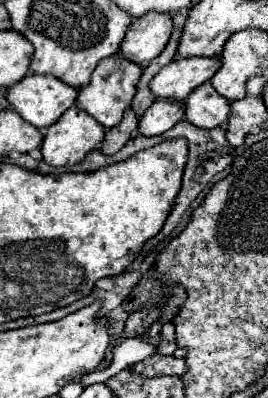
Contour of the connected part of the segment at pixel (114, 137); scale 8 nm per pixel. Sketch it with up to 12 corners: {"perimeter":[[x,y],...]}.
{"perimeter":[[134,110],[118,126],[106,130],[100,152],[118,152],[138,126]]}

